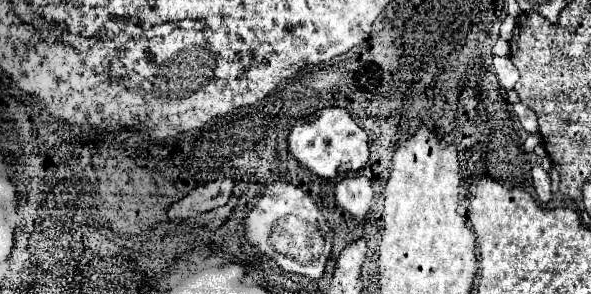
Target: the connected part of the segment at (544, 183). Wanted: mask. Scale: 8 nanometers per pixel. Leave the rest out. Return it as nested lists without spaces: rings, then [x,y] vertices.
[[[533,166],[531,174],[533,174],[533,186],[535,186],[535,192],[537,192],[539,200],[543,204],[549,202],[551,200],[551,180],[549,180],[549,174],[541,166]]]

